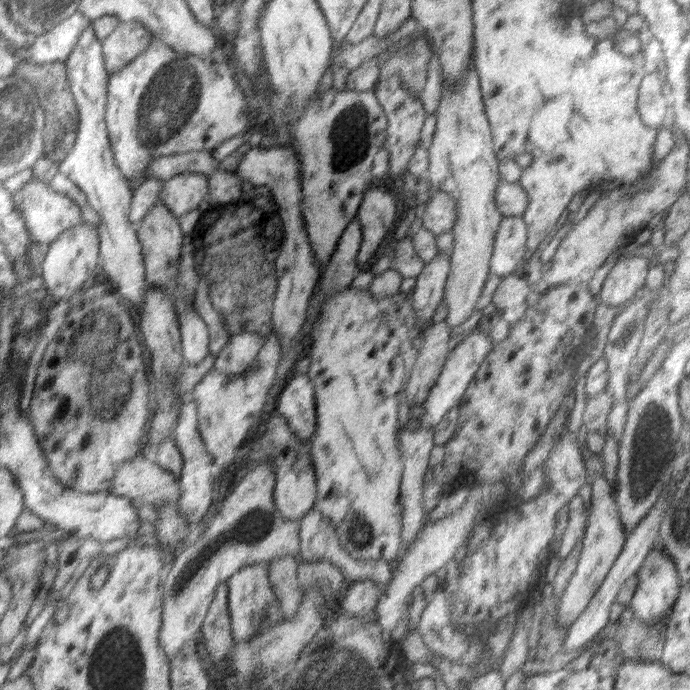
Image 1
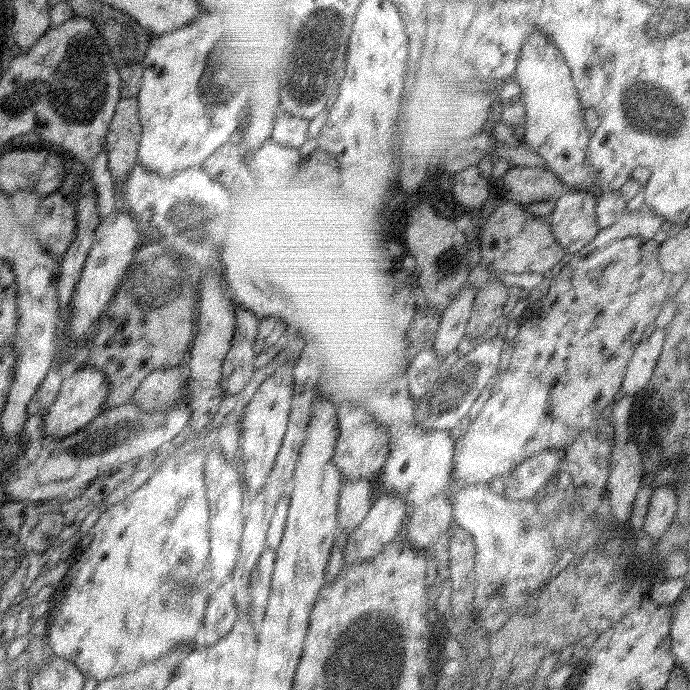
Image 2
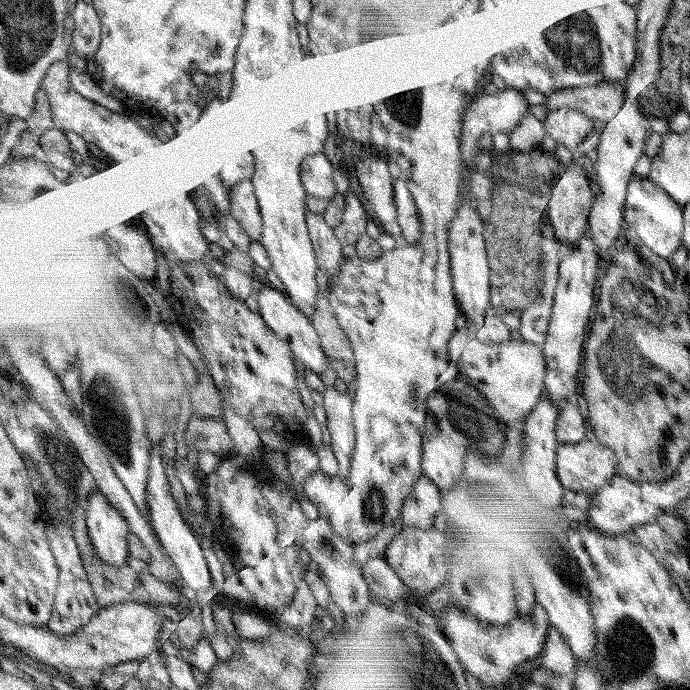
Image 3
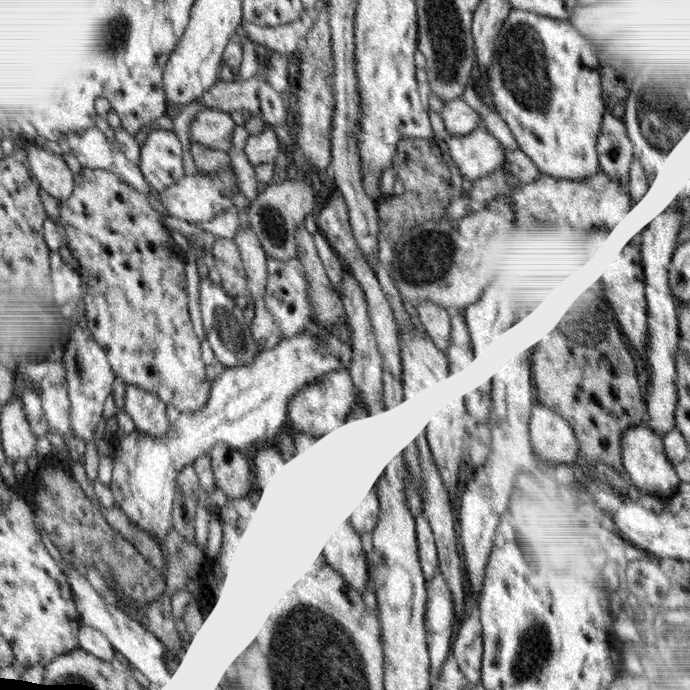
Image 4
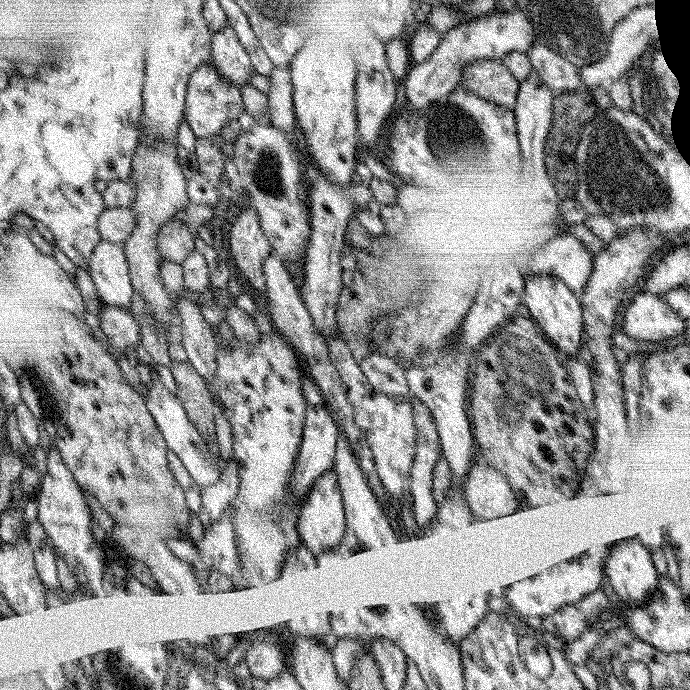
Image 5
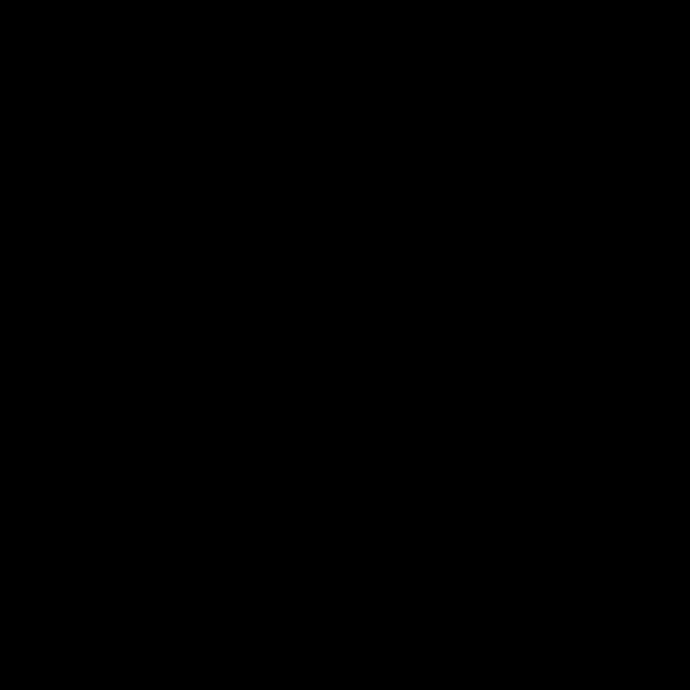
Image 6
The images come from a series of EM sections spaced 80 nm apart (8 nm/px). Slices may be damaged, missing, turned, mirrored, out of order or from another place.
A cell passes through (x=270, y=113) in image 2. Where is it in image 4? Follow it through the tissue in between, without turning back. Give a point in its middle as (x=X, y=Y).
(x=491, y=10)

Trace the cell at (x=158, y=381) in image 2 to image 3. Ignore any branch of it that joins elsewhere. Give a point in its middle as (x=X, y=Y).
(x=580, y=467)

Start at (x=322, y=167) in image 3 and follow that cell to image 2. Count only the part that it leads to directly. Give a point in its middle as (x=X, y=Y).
(x=528, y=185)

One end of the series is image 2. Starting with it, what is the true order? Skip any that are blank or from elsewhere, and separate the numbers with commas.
2, 4, 5, 1, 3

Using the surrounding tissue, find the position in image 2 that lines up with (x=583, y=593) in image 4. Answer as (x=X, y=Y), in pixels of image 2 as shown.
(x=103, y=552)

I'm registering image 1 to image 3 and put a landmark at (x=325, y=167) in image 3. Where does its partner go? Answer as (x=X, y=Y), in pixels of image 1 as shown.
(x=430, y=203)

